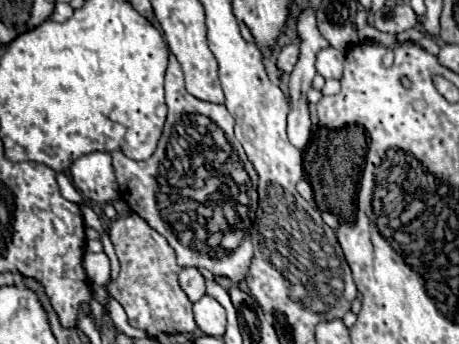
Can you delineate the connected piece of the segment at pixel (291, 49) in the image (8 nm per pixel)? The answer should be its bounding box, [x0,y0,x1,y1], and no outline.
[277,44,299,74]

